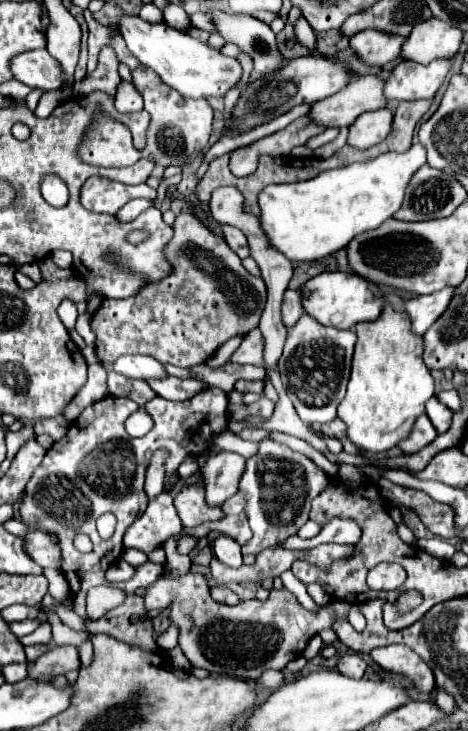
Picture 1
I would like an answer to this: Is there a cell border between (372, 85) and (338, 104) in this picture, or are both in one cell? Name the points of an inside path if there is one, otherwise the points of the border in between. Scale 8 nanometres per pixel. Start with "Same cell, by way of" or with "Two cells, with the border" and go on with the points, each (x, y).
Same cell, by way of (355, 96)

